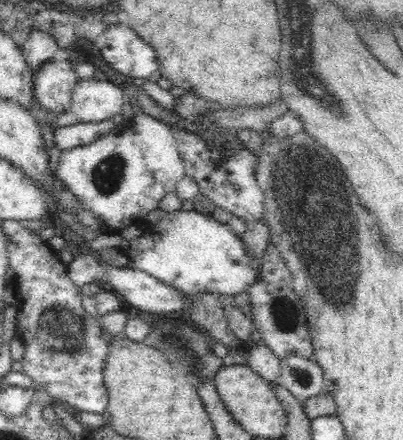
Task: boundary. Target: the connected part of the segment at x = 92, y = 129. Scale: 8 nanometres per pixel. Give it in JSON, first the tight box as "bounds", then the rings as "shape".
{"bounds":[53,120,114,150],"shape":[[[113,120],[79,122],[53,130],[54,143],[61,150],[87,145],[114,128]]]}

